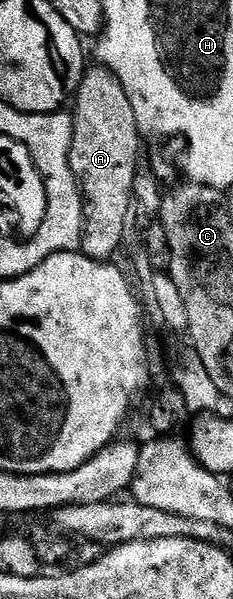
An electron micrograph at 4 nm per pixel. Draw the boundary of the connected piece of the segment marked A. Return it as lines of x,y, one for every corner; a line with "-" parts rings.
95,64
83,75
78,90
73,94
73,117
75,132
71,145
71,167
79,189
83,191
83,244
82,253
99,262
114,259
114,254
123,246
123,237
127,234
127,217
131,214
131,197
135,194
135,177
139,174
139,138
141,131
133,104
117,76
106,66

